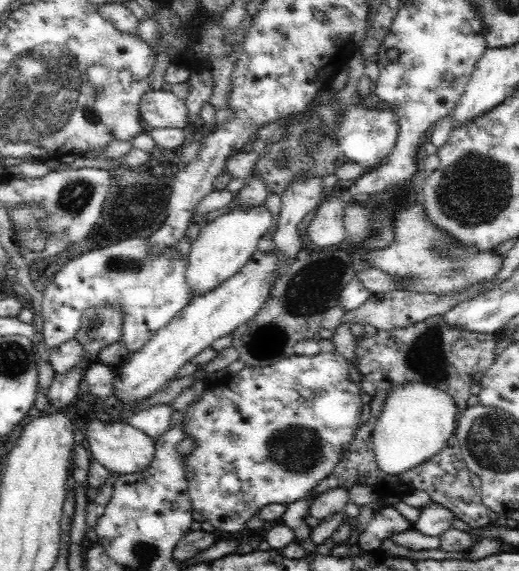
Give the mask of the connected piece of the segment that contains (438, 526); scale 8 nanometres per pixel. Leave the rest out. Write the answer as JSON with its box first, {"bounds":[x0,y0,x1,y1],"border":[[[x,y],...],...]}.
{"bounds":[414,501,456,537],"border":[[[430,501],[420,507],[418,520],[414,522],[414,528],[427,537],[439,537],[444,532],[453,528],[456,514],[439,503]]]}

